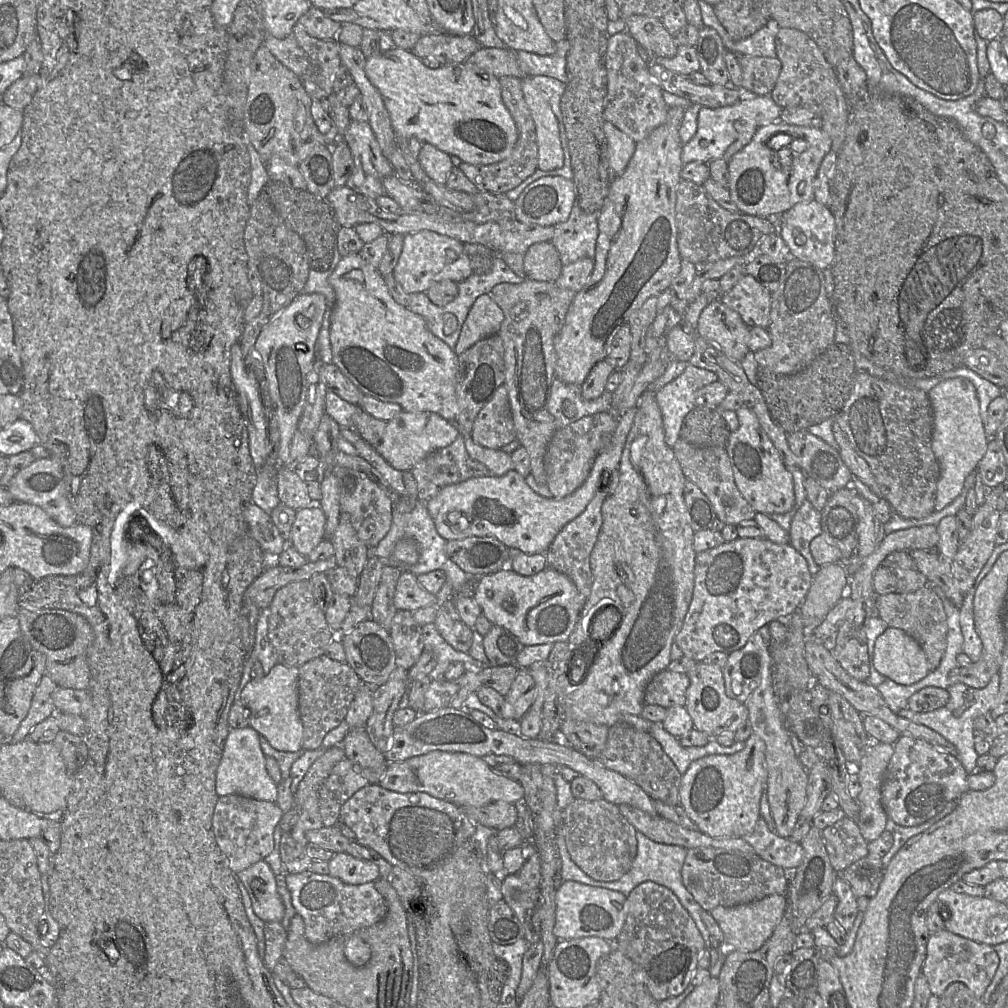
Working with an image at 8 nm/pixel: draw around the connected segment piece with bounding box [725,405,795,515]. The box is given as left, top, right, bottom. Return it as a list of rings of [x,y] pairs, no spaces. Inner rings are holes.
[[[747,406],[735,411],[739,428],[730,433],[725,446],[733,468],[735,483],[756,513],[784,514],[795,504],[793,475],[762,428],[757,416]]]

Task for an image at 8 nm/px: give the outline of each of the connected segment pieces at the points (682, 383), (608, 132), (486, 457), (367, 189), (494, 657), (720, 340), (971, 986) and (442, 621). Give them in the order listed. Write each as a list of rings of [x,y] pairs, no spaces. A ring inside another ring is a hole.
[[[689,363],[681,375],[655,392],[667,445],[672,447],[680,438],[685,416],[696,407],[695,392],[717,380],[715,372]]]
[[[604,122],[603,131],[607,141],[610,172],[621,175],[634,155],[637,143],[610,122]]]
[[[460,430],[460,435],[464,437],[465,447],[470,457],[483,463],[491,475],[503,476],[508,471],[513,470],[511,455],[502,449],[489,449],[476,444],[471,436]]]
[[[352,120],[342,139],[348,144],[354,160],[346,186],[364,196],[376,199],[386,195],[382,181],[394,175],[368,122]]]
[[[492,625],[483,638],[483,647],[489,663],[502,666],[516,663],[524,645],[506,628]]]
[[[720,300],[710,301],[702,310],[695,332],[736,362],[750,352],[750,327]]]
[[[941,930],[931,934],[928,939],[921,974],[926,977],[933,996],[940,997],[953,983],[963,983],[977,998],[982,998],[995,976],[999,963],[999,956],[993,946]]]
[[[453,600],[446,601],[438,608],[434,623],[444,640],[455,650],[469,651],[473,642],[473,629],[461,620]]]

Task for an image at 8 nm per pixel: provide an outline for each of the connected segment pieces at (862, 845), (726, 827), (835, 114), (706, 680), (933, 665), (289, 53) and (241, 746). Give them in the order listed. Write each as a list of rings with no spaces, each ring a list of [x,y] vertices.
[[[845,817],[823,830],[824,844],[830,863],[837,873],[869,855],[868,842],[856,821]]]
[[[756,734],[745,741],[745,748],[732,755],[710,755],[694,761],[683,775],[679,790],[682,806],[698,830],[712,838],[743,838],[752,833],[760,818],[760,800],[765,792],[768,772],[766,745]]]
[[[781,27],[775,38],[776,57],[781,62],[781,71],[776,85],[769,94],[780,107],[807,107],[818,113],[822,129],[829,134],[832,148],[839,153],[846,136],[850,104],[842,91],[836,70],[831,66],[819,46],[806,33]]]
[[[702,661],[697,662],[687,675],[690,686],[686,691],[684,707],[692,718],[694,729],[706,733],[711,738],[716,738],[724,733],[735,733],[748,721],[748,710],[745,704],[726,695],[722,668]]]
[[[929,584],[911,593],[877,596],[875,607],[878,617],[889,628],[904,631],[920,645],[926,655],[929,672],[935,671],[940,665],[947,646],[948,624],[943,602],[932,586]]]
[[[299,22],[284,39],[267,35],[265,45],[269,51],[300,79],[312,99],[324,100],[334,92],[333,81],[337,69],[342,65],[337,40],[321,40],[310,36]]]
[[[251,726],[230,730],[217,771],[216,791],[219,797],[242,795],[260,801],[276,802],[278,785],[266,769],[266,755],[260,744],[260,734]]]

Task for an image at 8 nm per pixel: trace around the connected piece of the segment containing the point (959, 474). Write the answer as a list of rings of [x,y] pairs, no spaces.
[[[965,378],[942,381],[928,392],[933,411],[932,451],[940,466],[934,511],[950,505],[961,493],[966,477],[976,471],[990,438],[985,433],[974,385]]]

